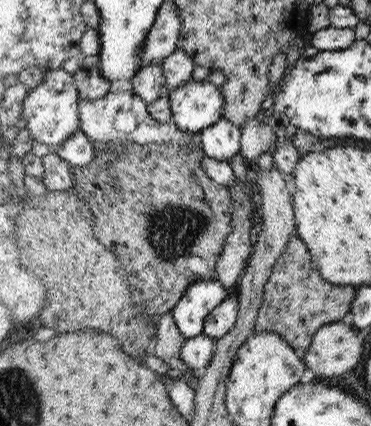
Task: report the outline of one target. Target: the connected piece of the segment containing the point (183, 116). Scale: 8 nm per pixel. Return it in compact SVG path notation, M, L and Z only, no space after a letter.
M190 81L169 93L174 123L187 132L201 133L226 115L226 94L210 82Z

